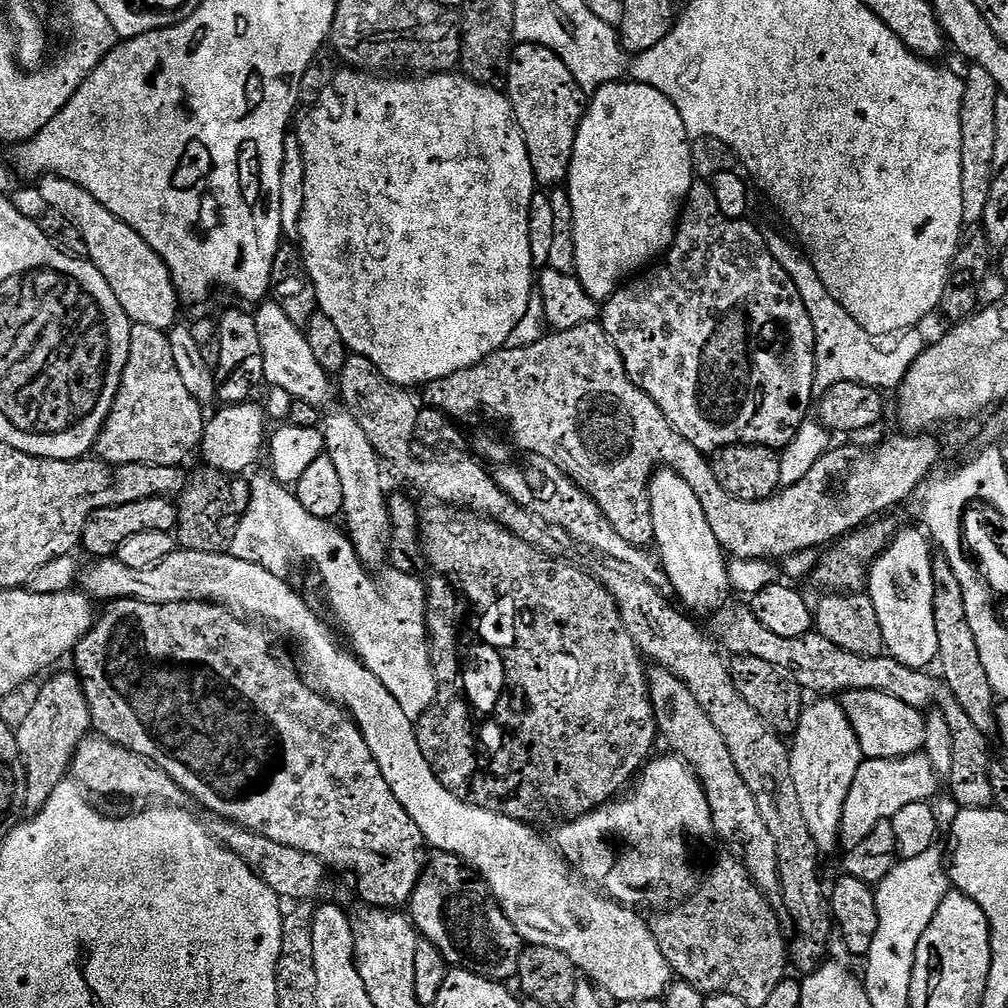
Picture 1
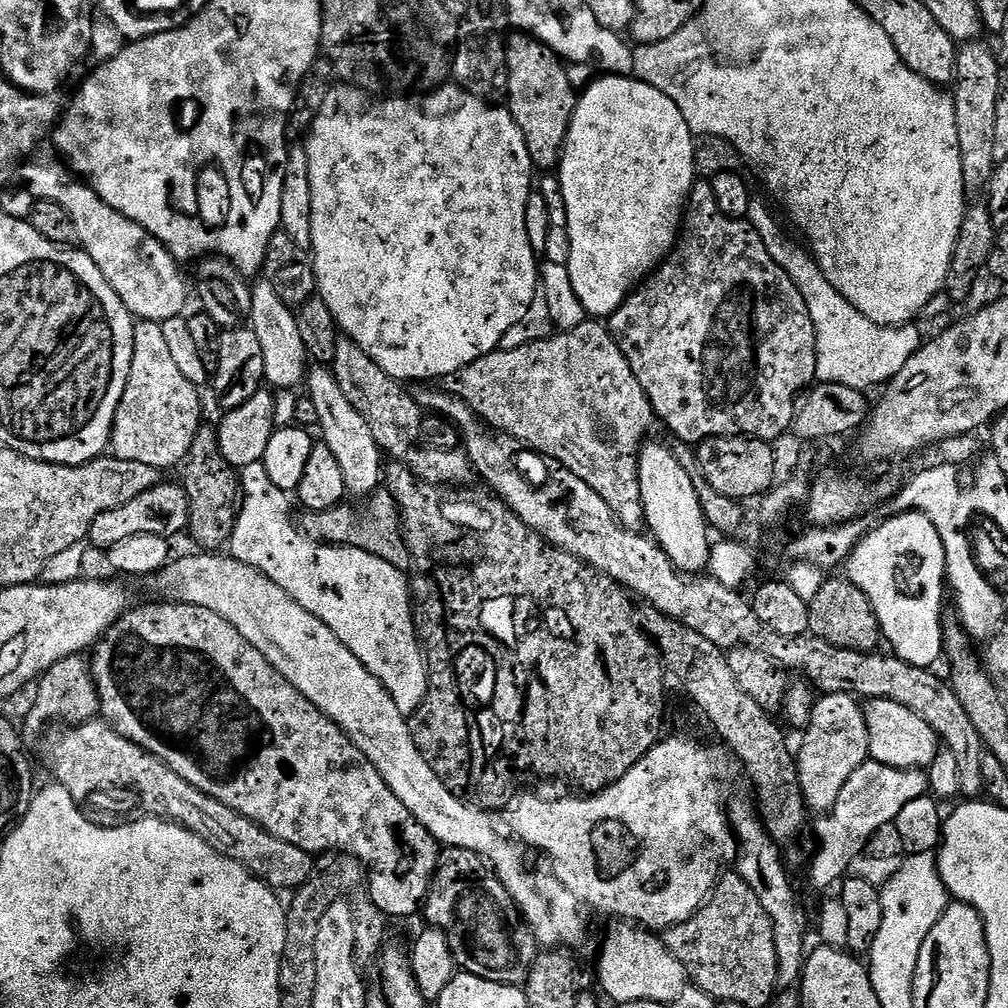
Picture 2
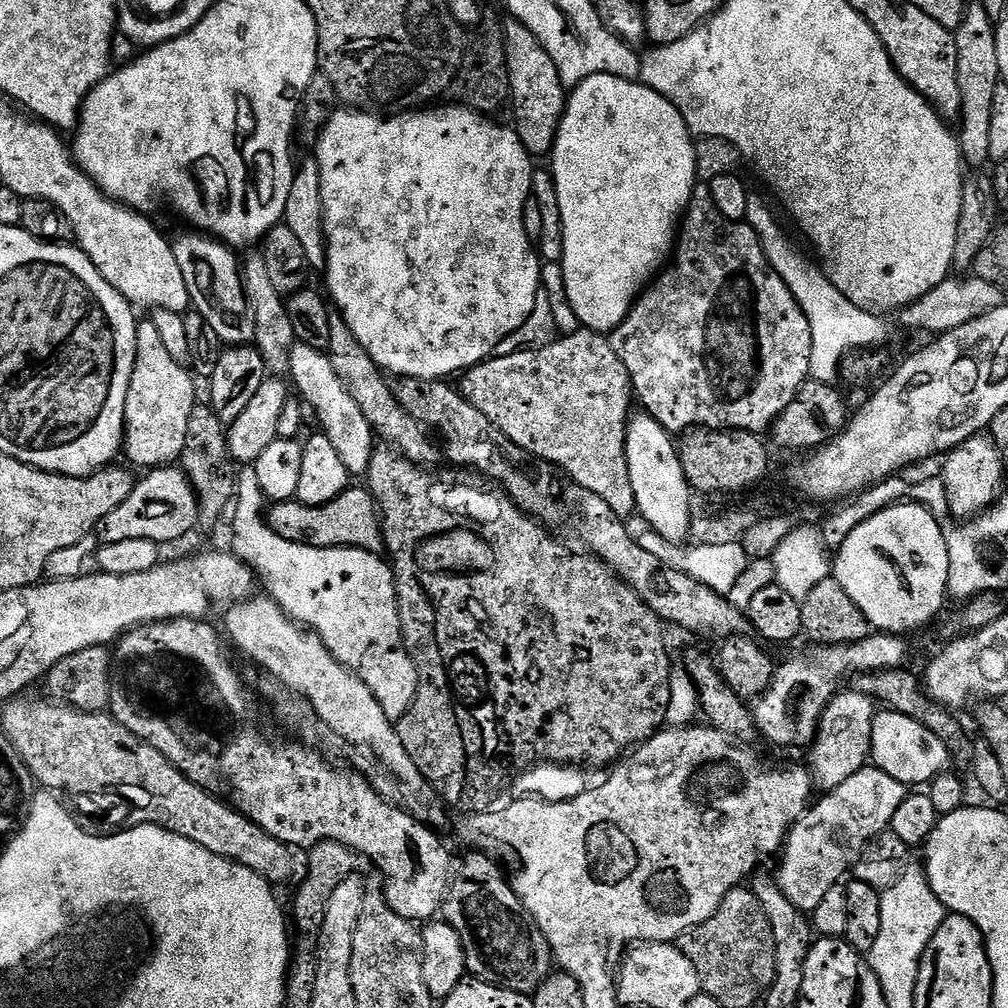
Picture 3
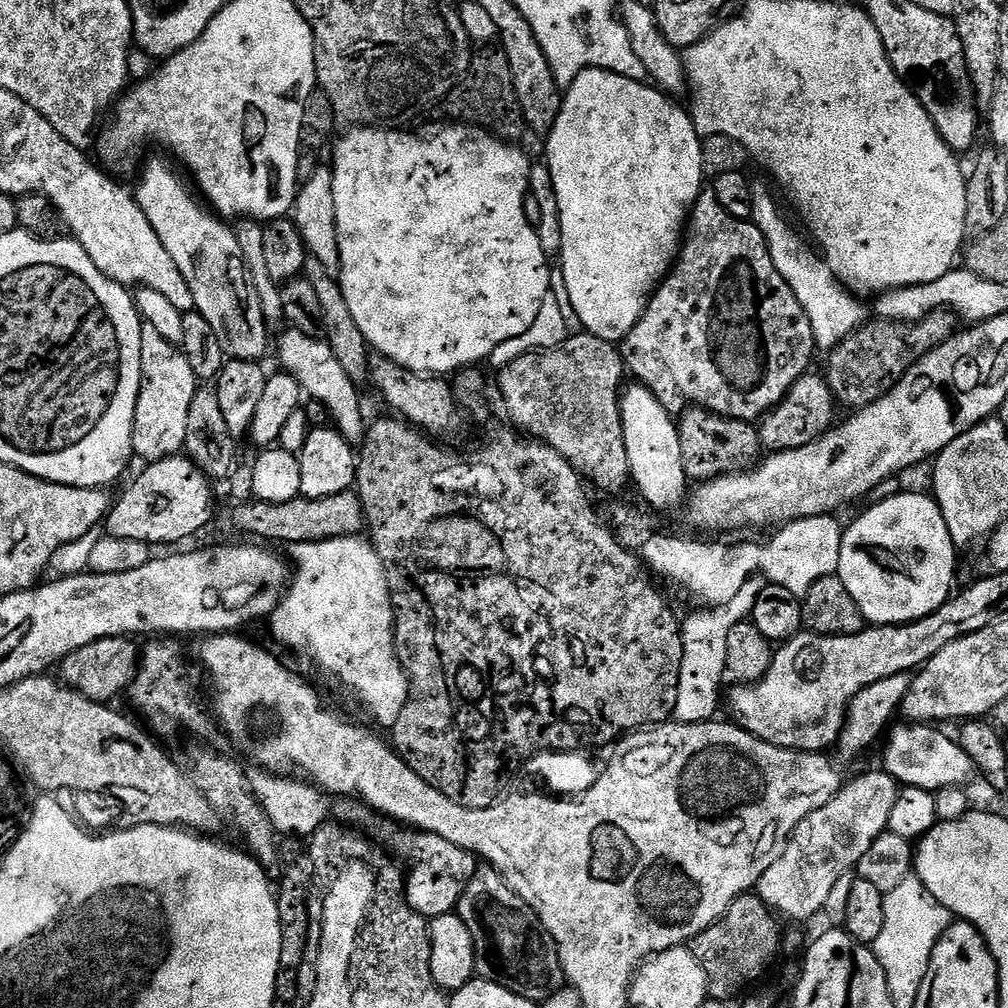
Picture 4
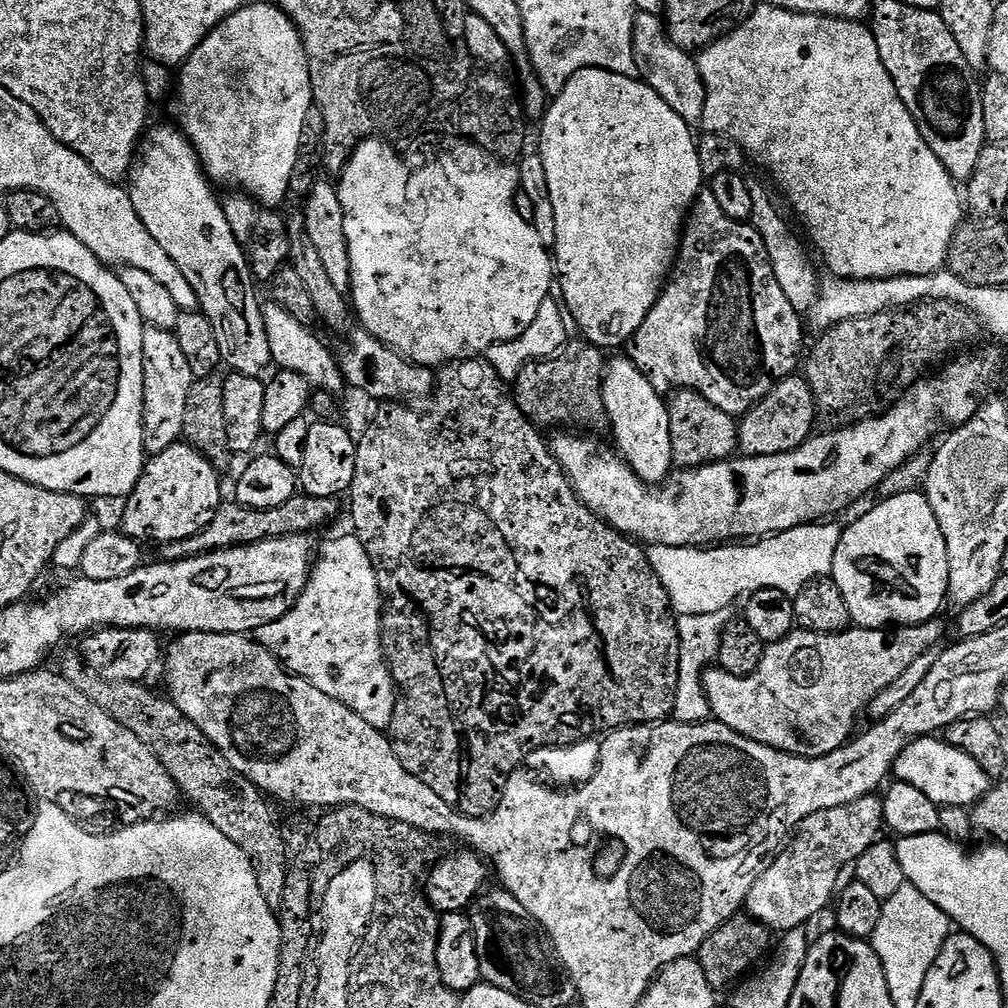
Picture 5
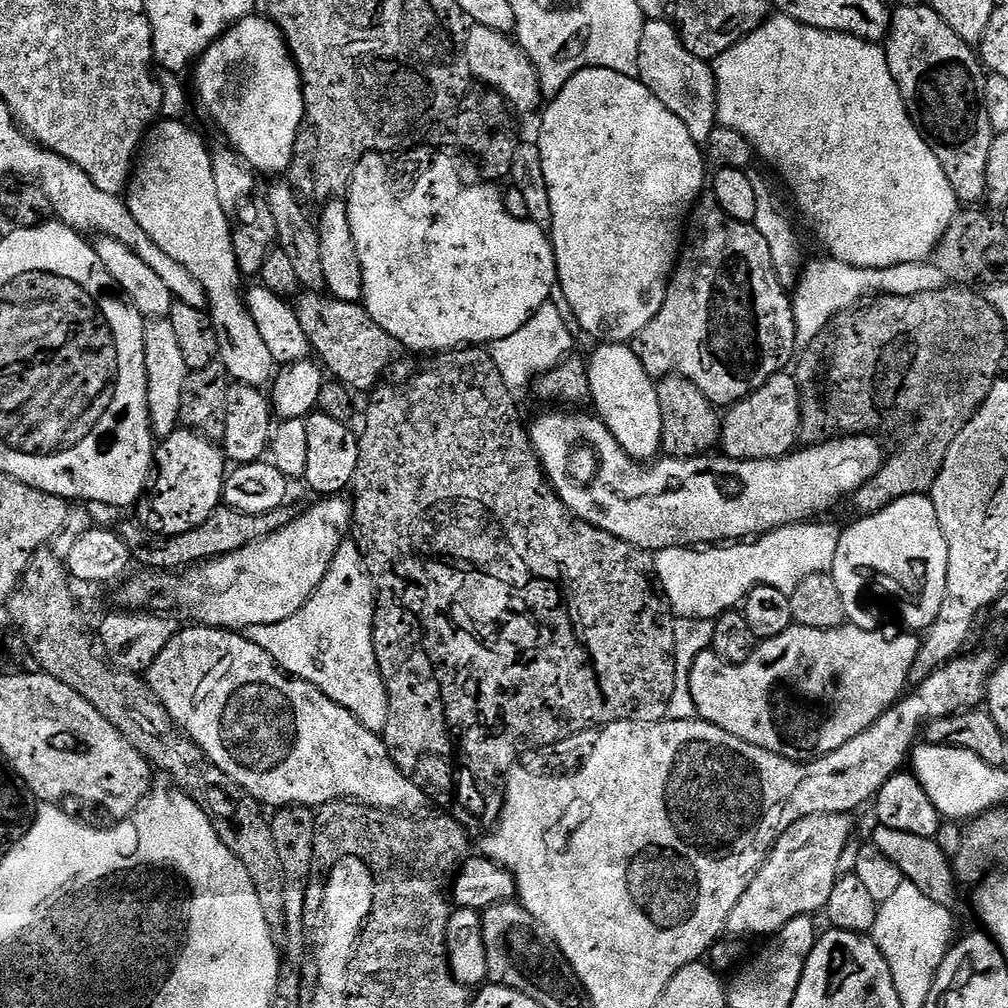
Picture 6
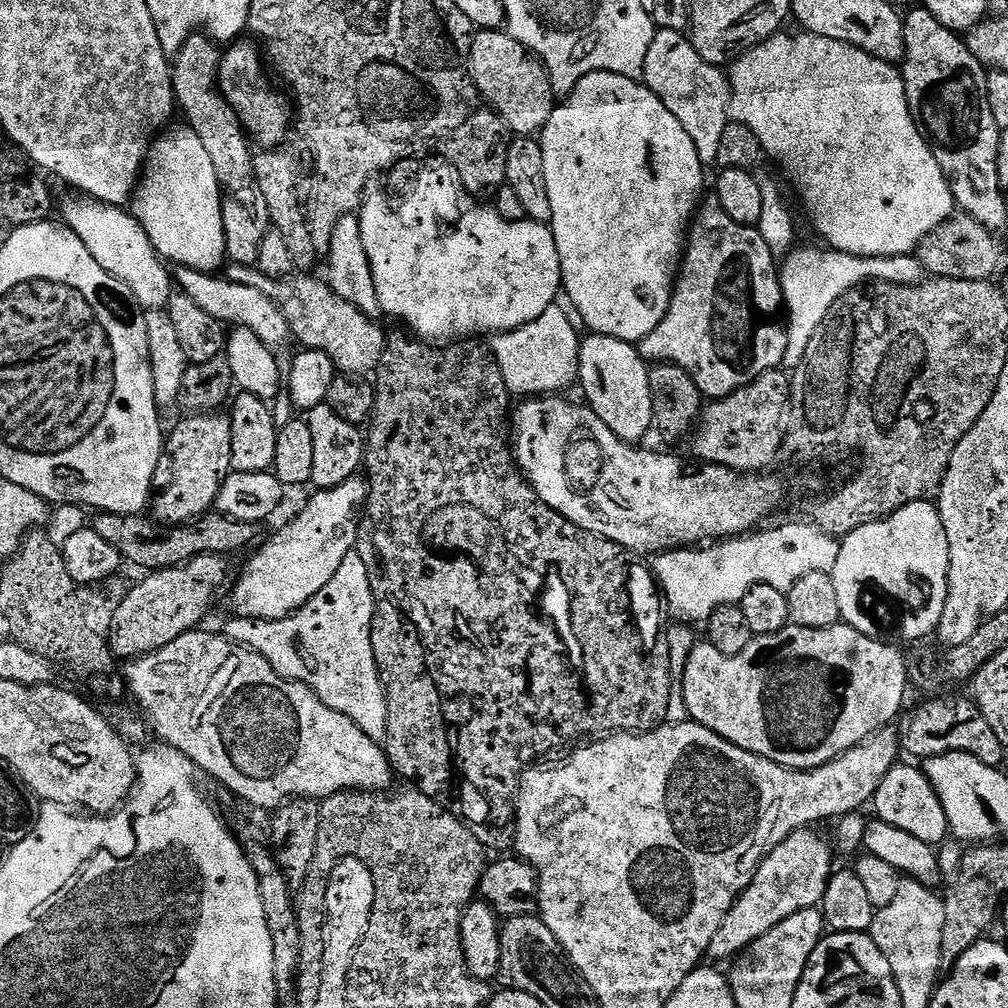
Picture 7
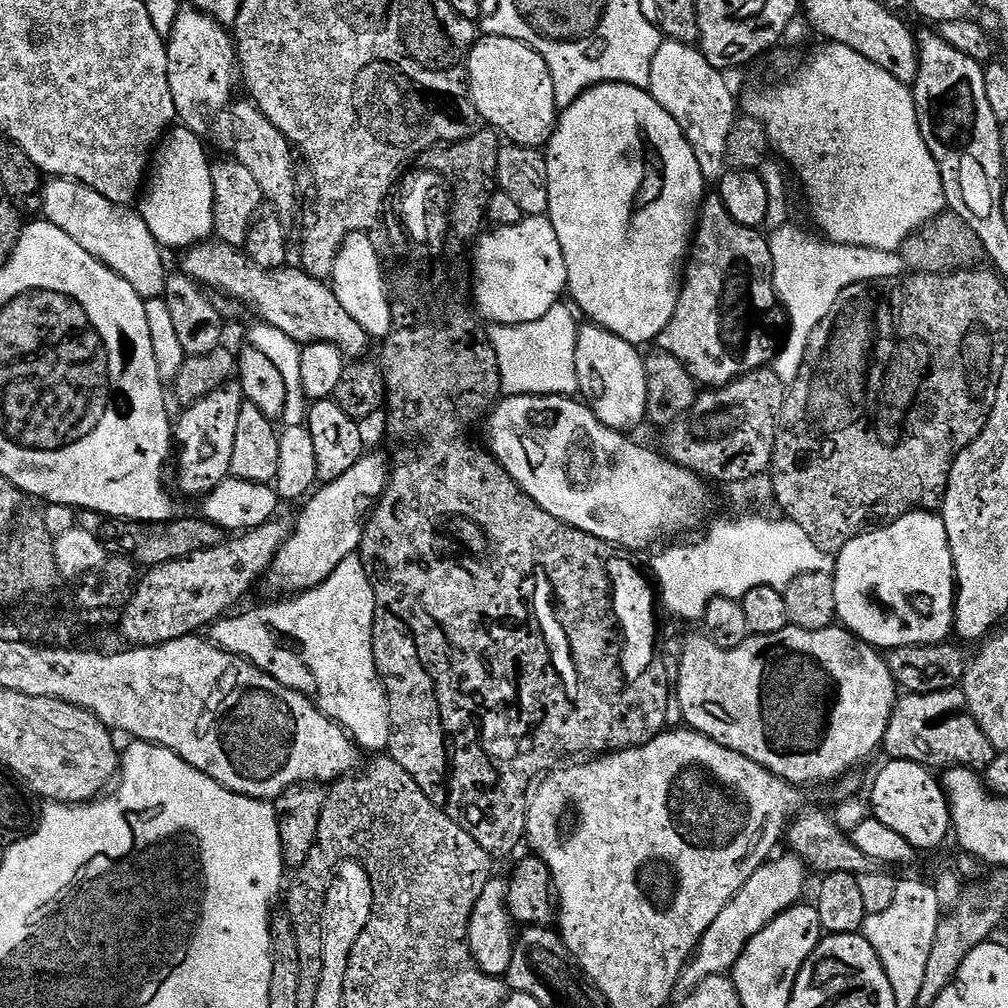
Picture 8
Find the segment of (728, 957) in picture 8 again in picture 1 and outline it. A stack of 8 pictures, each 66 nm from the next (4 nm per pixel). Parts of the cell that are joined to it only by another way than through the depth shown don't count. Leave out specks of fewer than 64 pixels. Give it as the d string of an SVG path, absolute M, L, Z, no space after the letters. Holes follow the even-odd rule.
M927 755L904 756L900 760L864 760L858 774L854 774L854 782L850 786L850 794L844 803L844 813L840 823L840 838L845 849L851 850L878 826L878 822L891 820L902 810L902 806L922 804L931 801L936 792L938 777L934 766Z

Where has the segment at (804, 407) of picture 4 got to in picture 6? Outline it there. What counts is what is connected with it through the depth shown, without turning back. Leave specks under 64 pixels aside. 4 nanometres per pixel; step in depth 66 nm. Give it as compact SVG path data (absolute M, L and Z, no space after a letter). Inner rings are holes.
M791 371L778 373L766 382L766 386L731 405L723 413L719 447L730 460L779 460L793 451L799 440L800 390Z

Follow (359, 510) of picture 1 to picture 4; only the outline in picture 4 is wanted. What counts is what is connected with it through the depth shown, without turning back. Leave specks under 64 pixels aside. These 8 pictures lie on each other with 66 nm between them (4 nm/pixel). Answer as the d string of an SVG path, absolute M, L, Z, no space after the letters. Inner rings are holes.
M288 328L280 336L280 360L283 371L295 378L300 384L300 391L305 397L322 402L328 411L328 419L336 431L356 446L363 441L366 431L366 419L360 409L360 391L357 384L342 370L334 350L330 350L328 341L315 336L307 336L298 330Z

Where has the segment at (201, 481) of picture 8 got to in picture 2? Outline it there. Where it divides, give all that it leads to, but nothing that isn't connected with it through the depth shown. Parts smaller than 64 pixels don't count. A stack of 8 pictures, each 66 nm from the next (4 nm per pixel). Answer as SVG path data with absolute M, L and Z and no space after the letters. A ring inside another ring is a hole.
M161 482L146 494L138 494L126 506L118 506L114 510L106 510L106 514L98 514L94 522L88 527L89 545L107 550L118 546L125 538L134 538L134 534L158 534L165 538L173 538L179 532L183 533L188 526L188 499L183 487L179 483L168 484Z

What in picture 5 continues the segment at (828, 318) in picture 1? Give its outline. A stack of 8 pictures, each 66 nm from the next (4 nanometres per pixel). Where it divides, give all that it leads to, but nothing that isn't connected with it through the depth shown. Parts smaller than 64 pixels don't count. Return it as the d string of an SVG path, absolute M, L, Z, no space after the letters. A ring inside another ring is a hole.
M754 178L748 180L750 194L754 198L754 210L750 221L753 228L762 234L762 242L766 242L766 250L770 254L770 262L774 266L774 274L778 278L778 286L782 286L782 294L790 298L790 302L796 307L797 312L804 314L816 303L821 277L816 277L816 268L812 265L812 260L808 257L806 249L800 245L800 240L788 229L786 221L780 217L778 209L772 205L772 200L768 197L768 192Z

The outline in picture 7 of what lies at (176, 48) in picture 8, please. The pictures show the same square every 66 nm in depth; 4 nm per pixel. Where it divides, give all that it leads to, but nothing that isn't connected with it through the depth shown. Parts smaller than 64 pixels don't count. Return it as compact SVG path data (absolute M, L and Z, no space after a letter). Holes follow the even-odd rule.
M197 34L184 43L182 50L171 61L172 66L172 93L176 96L176 108L184 111L187 127L202 138L206 145L206 151L210 154L210 162L214 165L214 172L218 177L221 187L229 193L241 192L253 181L253 151L248 150L249 137L244 131L243 124L236 117L236 112L226 103L224 95L221 94L216 83L216 72L220 69L221 49L217 41L211 40L209 36Z

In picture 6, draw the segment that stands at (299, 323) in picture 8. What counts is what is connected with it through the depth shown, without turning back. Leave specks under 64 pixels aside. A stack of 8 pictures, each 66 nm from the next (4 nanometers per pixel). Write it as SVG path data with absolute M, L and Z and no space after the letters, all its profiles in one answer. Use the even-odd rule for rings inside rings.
M308 292L295 301L294 307L298 322L302 324L302 331L319 363L331 375L333 372L336 375L333 377L349 389L357 388L360 392L367 388L375 389L381 383L379 380L387 374L388 368L399 362L402 355L400 343L390 338L390 334L386 334L386 330L382 330L382 326L378 326L374 318L370 318L363 303L351 304L328 294Z

